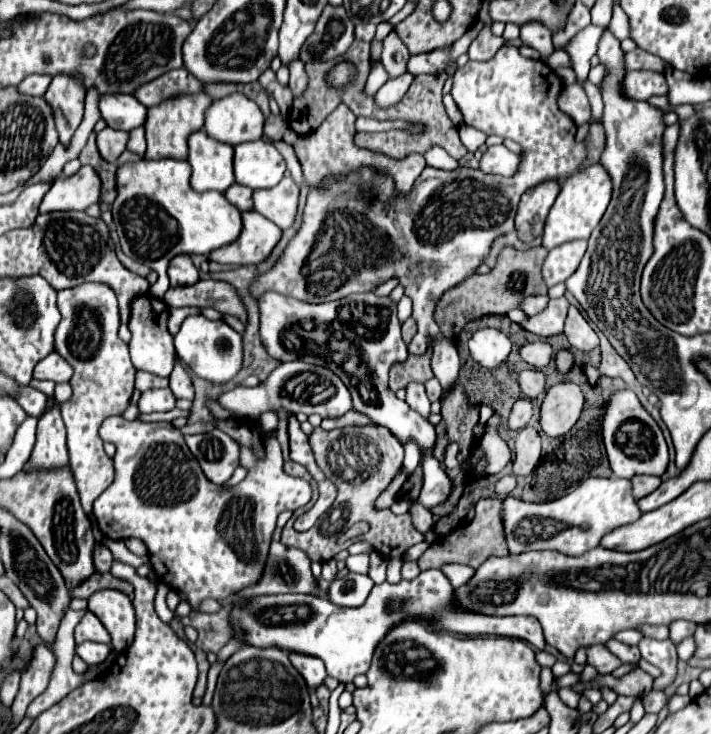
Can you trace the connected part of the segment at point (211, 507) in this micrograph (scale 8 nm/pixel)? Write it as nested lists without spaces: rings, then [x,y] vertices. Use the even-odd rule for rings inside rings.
[[[109,417],[103,421],[99,435],[103,441],[111,441],[117,447],[113,457],[115,479],[93,503],[93,515],[97,517],[101,533],[107,539],[141,539],[149,549],[151,567],[157,577],[169,587],[185,593],[193,607],[199,605],[201,599],[225,599],[235,595],[237,589],[255,583],[265,567],[277,515],[285,509],[299,509],[311,499],[311,485],[305,479],[285,475],[281,447],[275,437],[261,441],[265,459],[259,459],[249,447],[241,445],[239,460],[247,469],[247,477],[235,487],[219,487],[219,493],[211,493],[211,481],[203,477],[199,463],[185,447],[181,431],[171,423],[141,423],[137,419],[127,421],[123,417]]]

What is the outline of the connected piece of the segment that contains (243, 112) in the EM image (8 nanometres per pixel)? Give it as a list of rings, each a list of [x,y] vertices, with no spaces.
[[[231,93],[215,99],[205,111],[203,129],[223,143],[257,141],[263,135],[263,113],[243,93]]]

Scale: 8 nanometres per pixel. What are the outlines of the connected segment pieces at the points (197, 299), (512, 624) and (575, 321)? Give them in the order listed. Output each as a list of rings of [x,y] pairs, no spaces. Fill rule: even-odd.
[[[197,281],[191,287],[169,287],[163,301],[169,307],[213,307],[219,313],[231,313],[245,321],[245,309],[229,283]]]
[[[427,569],[421,571],[415,579],[411,581],[399,581],[395,585],[383,581],[381,585],[375,585],[365,601],[365,605],[357,607],[357,609],[347,609],[347,607],[339,607],[333,605],[327,599],[317,599],[313,595],[263,595],[263,597],[251,597],[247,603],[243,605],[233,605],[229,621],[231,621],[231,635],[239,635],[241,633],[241,643],[251,645],[251,647],[259,647],[259,649],[269,649],[269,647],[277,647],[289,653],[303,653],[303,655],[313,655],[319,657],[325,663],[325,669],[329,673],[329,677],[335,677],[341,683],[349,683],[353,681],[355,675],[367,673],[367,667],[371,663],[371,655],[375,651],[375,643],[379,643],[379,639],[383,639],[383,635],[399,621],[407,619],[407,617],[415,617],[415,615],[429,615],[429,613],[439,613],[441,623],[437,629],[445,629],[451,633],[461,633],[461,635],[499,635],[499,637],[515,637],[521,641],[527,641],[529,645],[533,645],[537,651],[545,649],[545,639],[543,639],[543,631],[537,619],[531,617],[487,617],[487,615],[467,615],[465,611],[455,611],[455,603],[453,603],[453,587],[449,583],[449,579],[439,571],[439,569]]]
[[[569,307],[563,335],[567,337],[569,345],[573,349],[579,349],[579,351],[591,351],[591,349],[595,349],[599,345],[597,333],[591,329],[587,319],[575,307]]]

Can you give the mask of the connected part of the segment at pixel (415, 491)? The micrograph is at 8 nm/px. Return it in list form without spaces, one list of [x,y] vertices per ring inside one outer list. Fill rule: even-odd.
[[[417,467],[413,471],[413,475],[403,483],[401,491],[397,493],[397,499],[405,499],[405,501],[413,503],[413,501],[417,501],[419,493],[421,493],[421,467]]]

